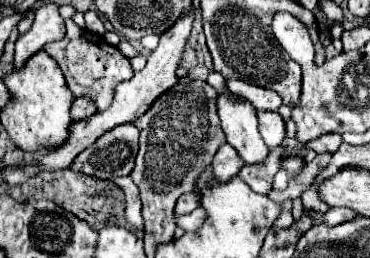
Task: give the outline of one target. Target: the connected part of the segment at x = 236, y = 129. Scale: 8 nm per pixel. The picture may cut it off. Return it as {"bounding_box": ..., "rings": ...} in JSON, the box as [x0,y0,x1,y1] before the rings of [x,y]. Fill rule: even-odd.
{"bounding_box":[217,94,267,164],"rings":[[[221,94],[217,108],[227,142],[247,164],[263,164],[267,158],[267,146],[261,142],[257,130],[255,108],[249,102],[235,100],[231,94]]]}

